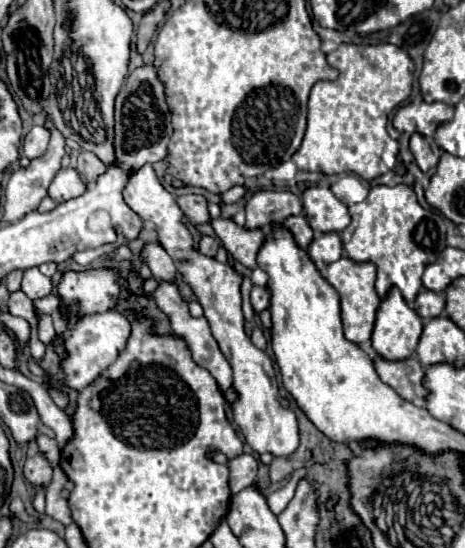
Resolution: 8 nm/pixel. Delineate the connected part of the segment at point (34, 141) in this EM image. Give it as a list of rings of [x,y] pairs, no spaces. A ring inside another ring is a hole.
[[[33,126],[23,140],[23,154],[29,160],[33,160],[43,156],[45,150],[47,150],[47,130],[43,130],[43,126]]]

